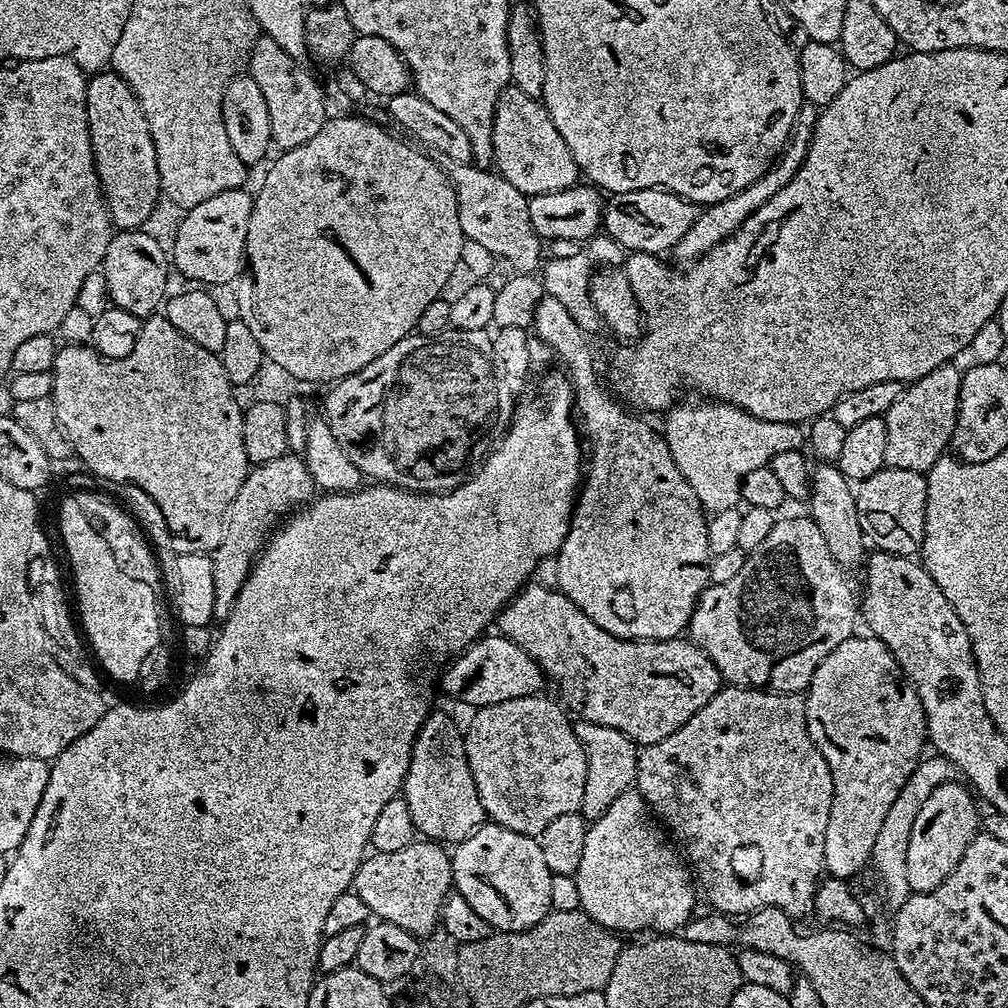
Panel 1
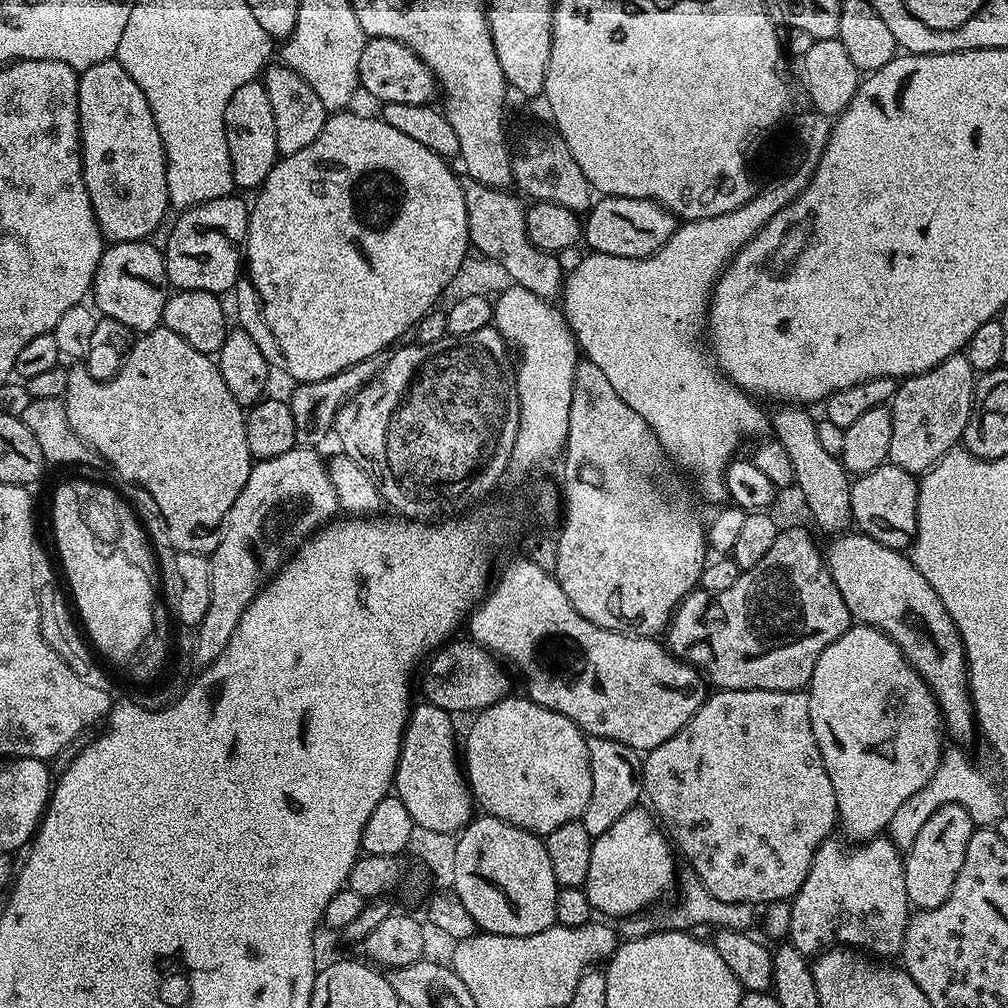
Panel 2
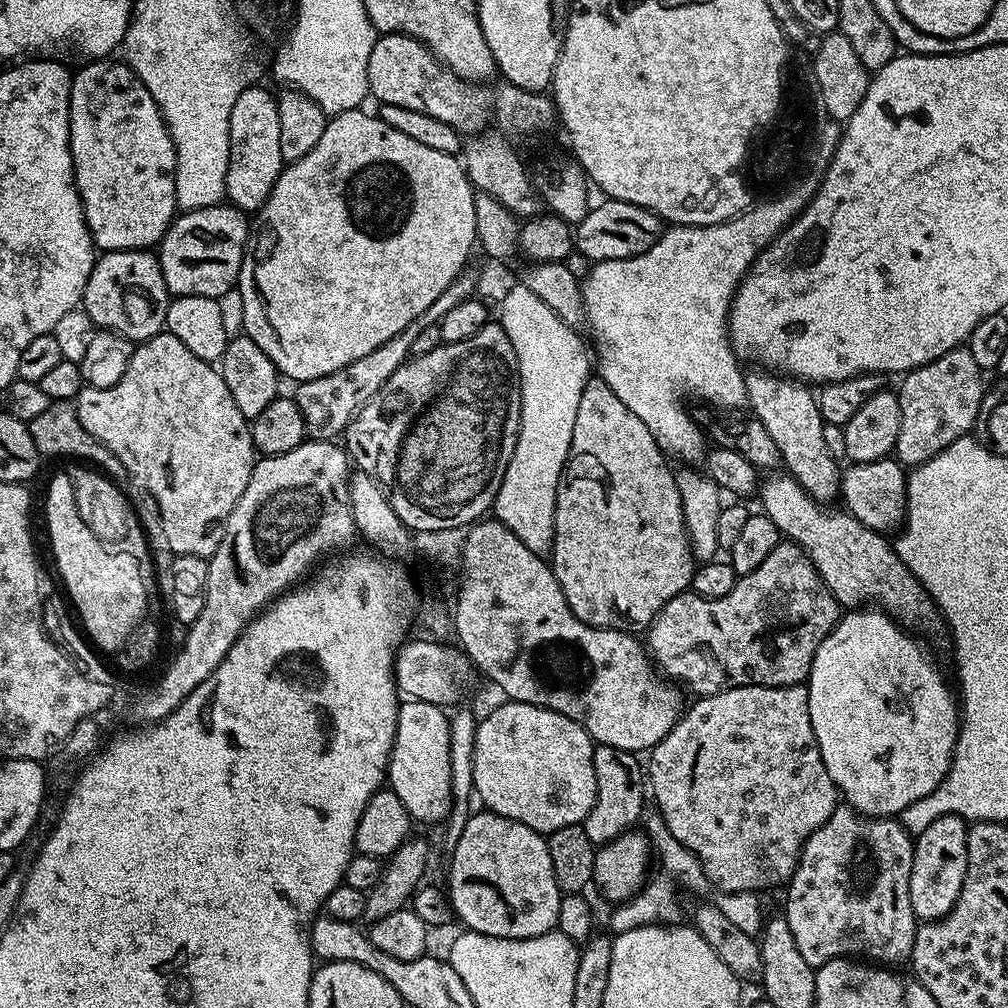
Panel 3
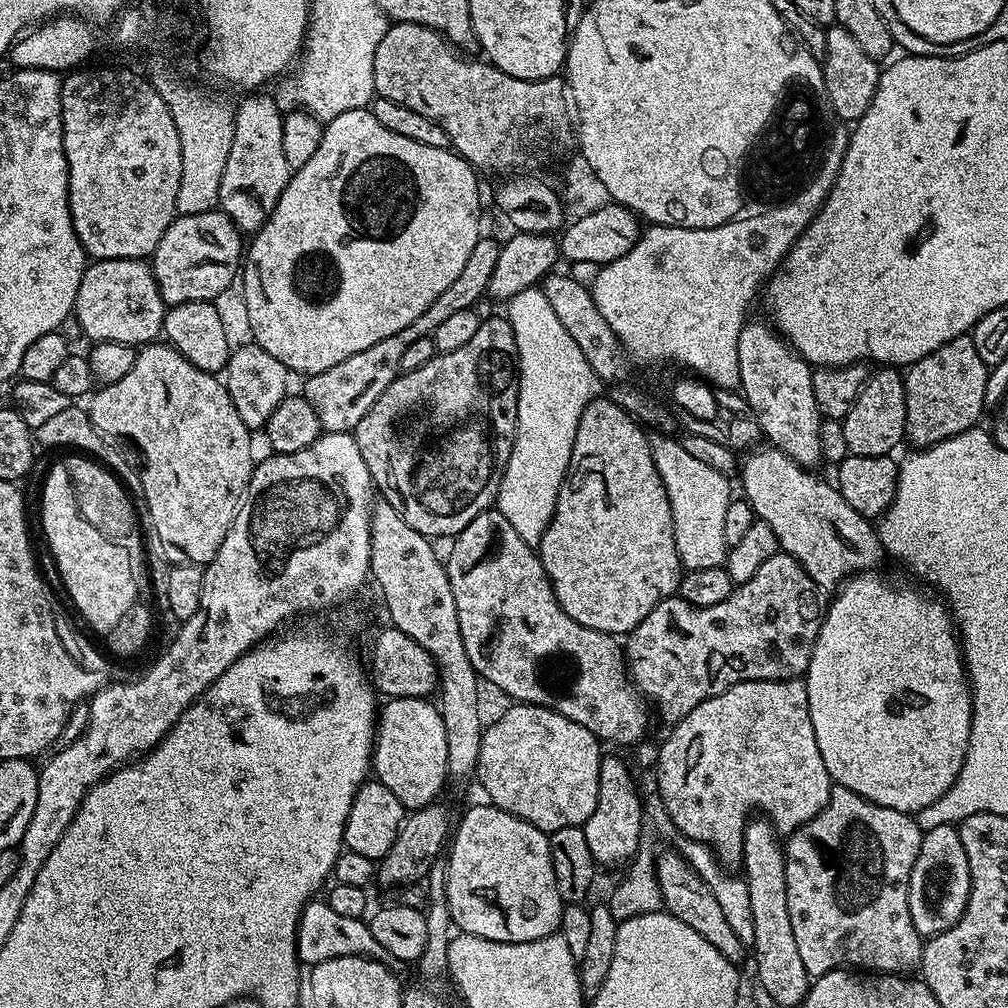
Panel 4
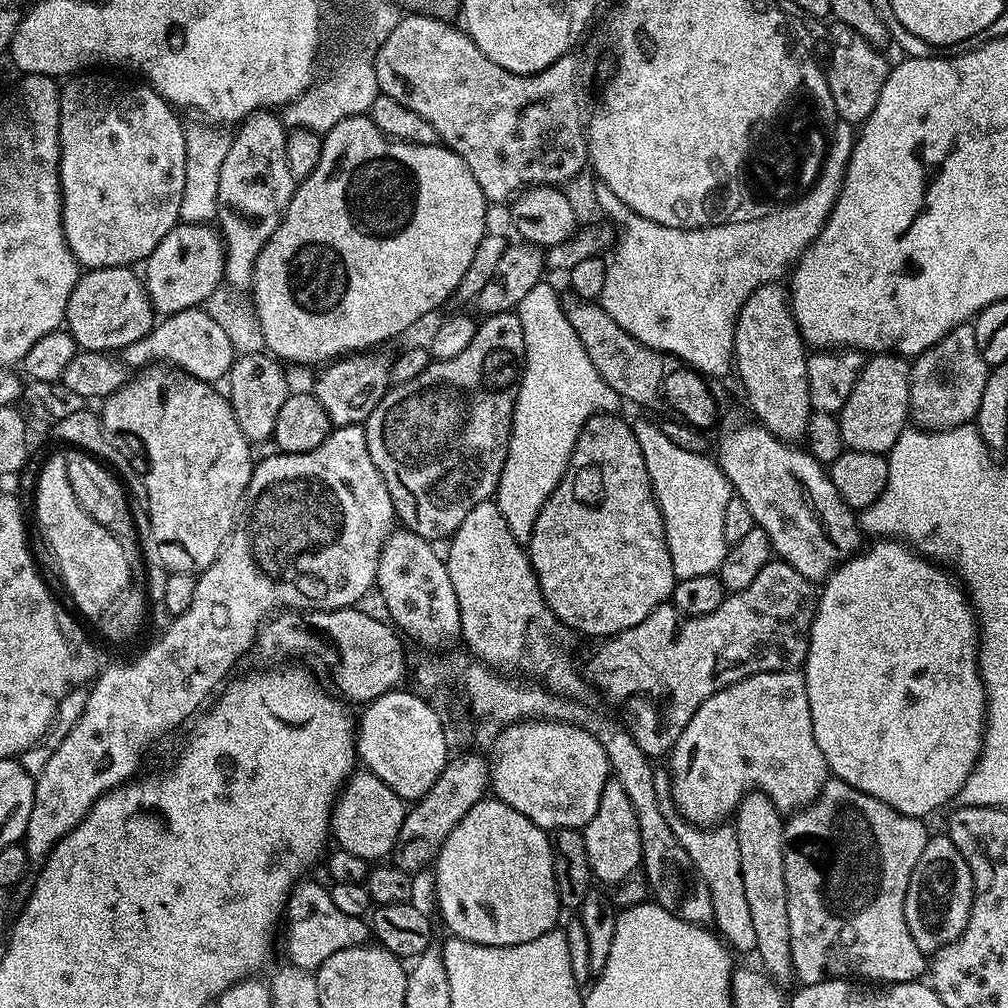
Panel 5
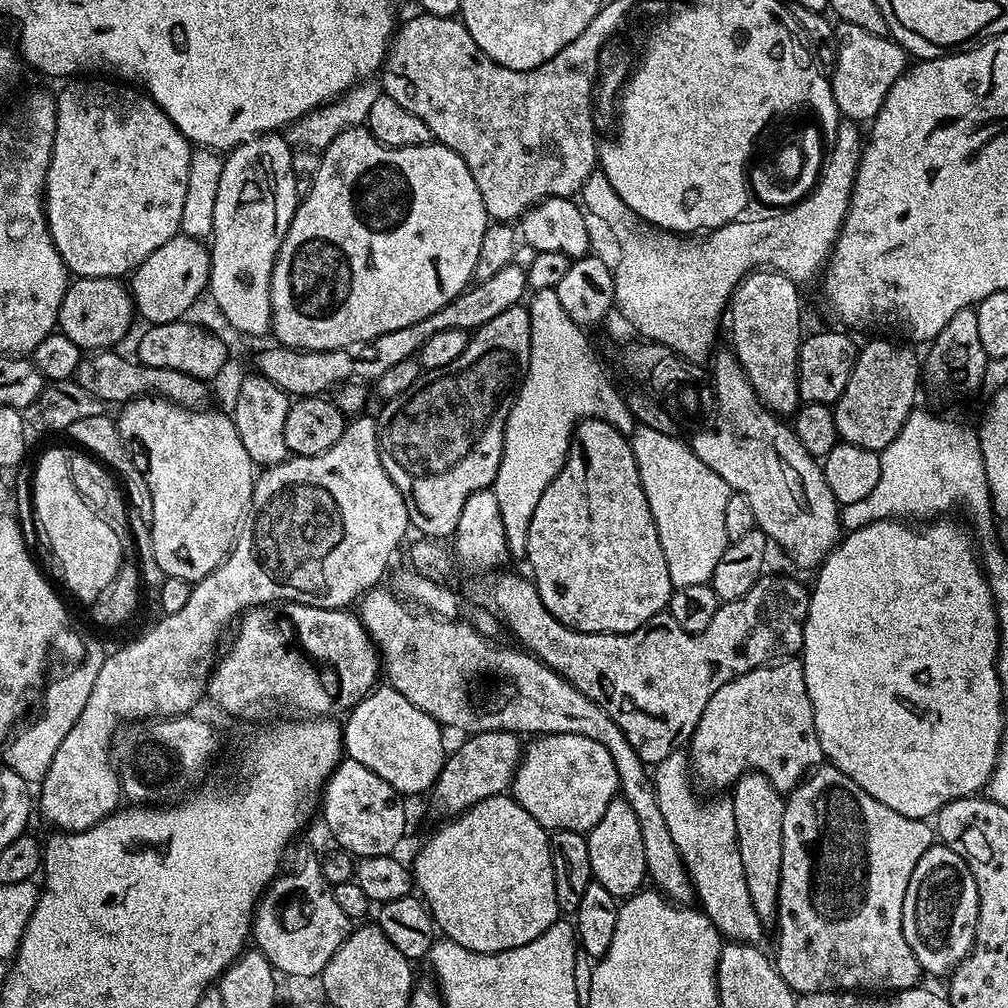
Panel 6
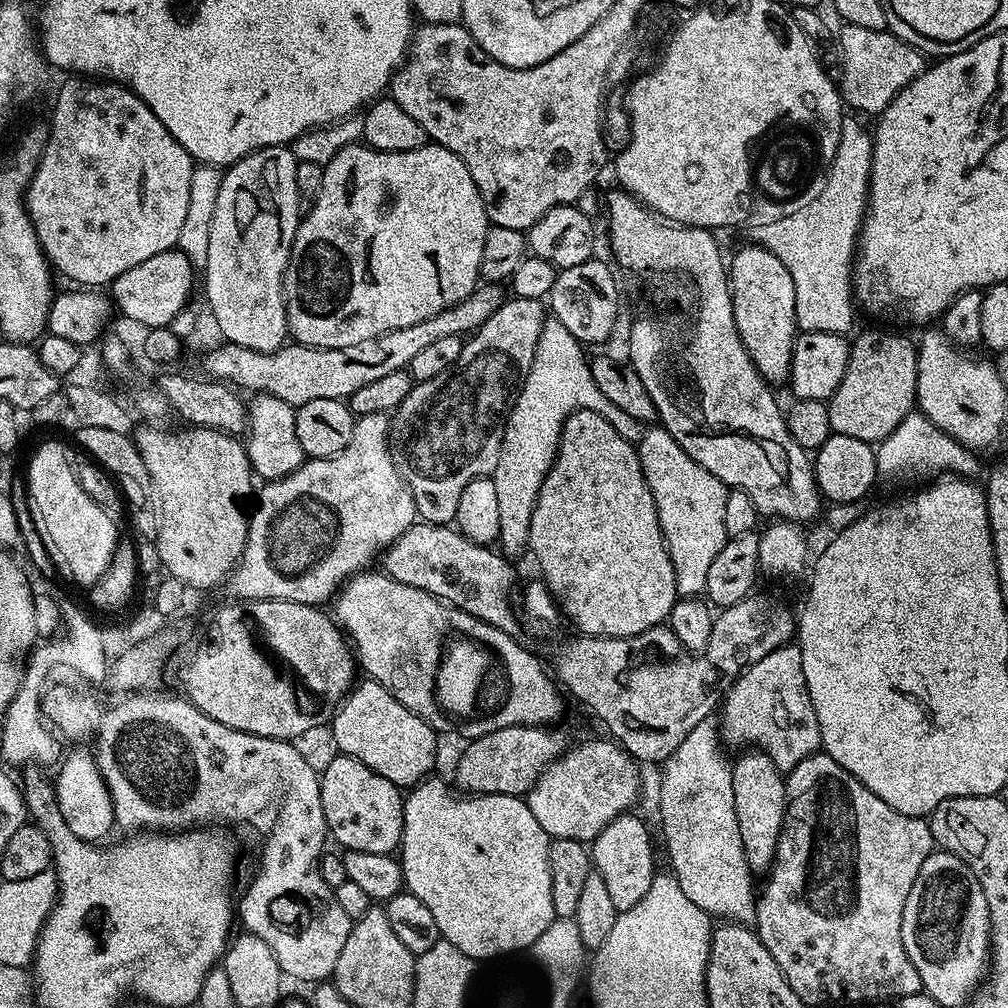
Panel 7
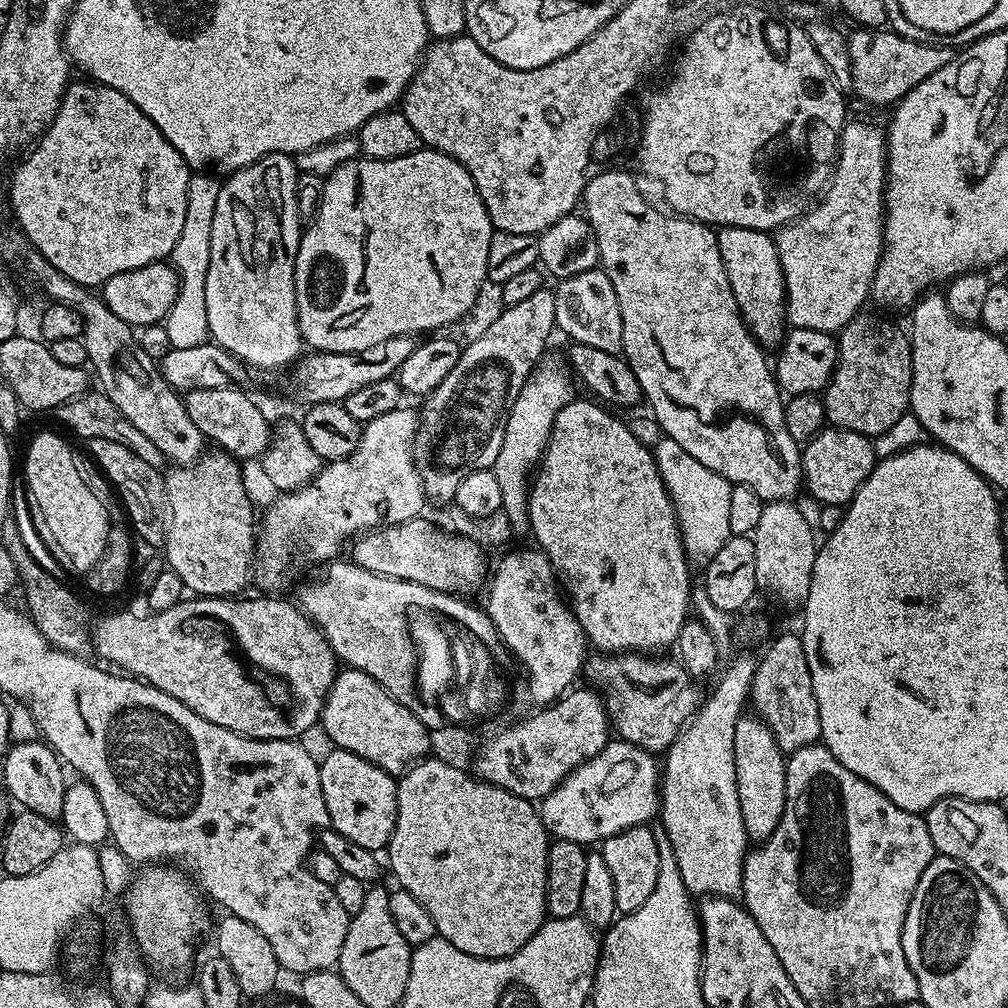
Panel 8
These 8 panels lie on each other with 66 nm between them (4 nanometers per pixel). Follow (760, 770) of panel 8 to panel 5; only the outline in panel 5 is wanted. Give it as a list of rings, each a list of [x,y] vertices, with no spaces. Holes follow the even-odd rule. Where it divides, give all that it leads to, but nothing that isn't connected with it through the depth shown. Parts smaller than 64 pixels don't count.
[[[746,792],[734,813],[734,827],[738,838],[738,858],[742,862],[742,886],[750,905],[750,919],[754,934],[758,934],[755,955],[760,956],[759,967],[775,984],[793,983],[790,954],[790,914],[786,914],[786,866],[784,865],[784,826],[782,813],[761,792]]]

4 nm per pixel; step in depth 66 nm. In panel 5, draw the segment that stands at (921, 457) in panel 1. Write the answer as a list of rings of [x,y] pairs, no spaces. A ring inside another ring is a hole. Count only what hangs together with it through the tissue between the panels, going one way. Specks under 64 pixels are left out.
[[[971,323],[959,324],[950,330],[946,338],[915,357],[911,365],[908,415],[915,427],[941,432],[975,421],[990,365],[984,361],[982,354],[978,354],[978,342],[974,339]]]

